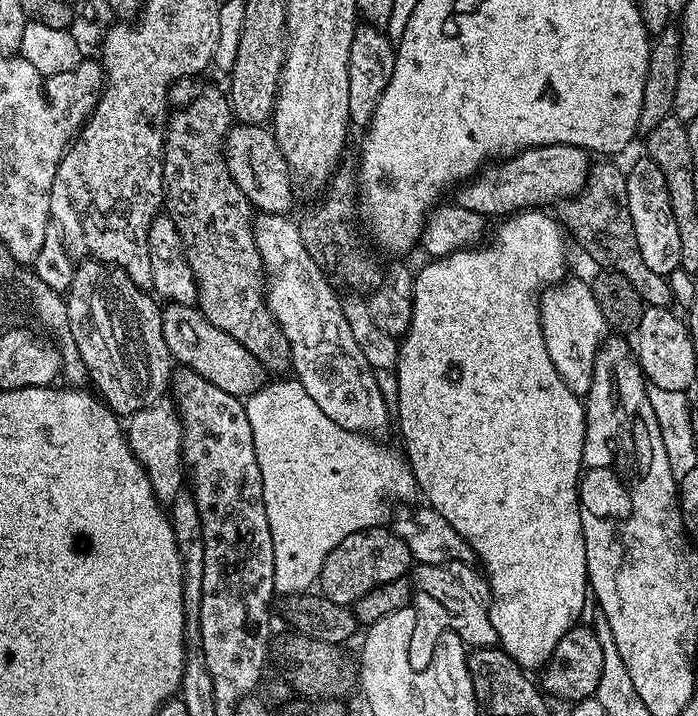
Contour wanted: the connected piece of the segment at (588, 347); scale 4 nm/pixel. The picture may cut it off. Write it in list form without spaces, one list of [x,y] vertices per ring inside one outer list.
[[[565,278],[559,284],[545,288],[539,302],[540,325],[546,342],[546,354],[550,354],[550,362],[554,362],[554,370],[558,370],[562,382],[570,386],[574,395],[587,397],[596,351],[606,339],[604,315],[594,298],[591,283],[587,279]]]

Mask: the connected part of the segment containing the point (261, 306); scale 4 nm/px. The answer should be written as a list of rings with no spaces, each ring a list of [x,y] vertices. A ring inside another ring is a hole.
[[[208,85],[201,89],[201,92],[196,96],[194,102],[171,113],[168,120],[167,133],[164,135],[163,146],[164,210],[171,218],[171,221],[174,222],[174,226],[177,227],[178,234],[182,238],[186,262],[190,262],[190,270],[196,279],[196,304],[201,314],[205,316],[211,324],[218,326],[218,330],[230,334],[230,338],[234,338],[242,346],[246,346],[246,350],[250,350],[250,354],[254,354],[254,358],[258,358],[258,362],[264,367],[265,373],[272,374],[272,372],[280,372],[276,374],[284,374],[287,373],[292,366],[290,342],[286,342],[286,334],[282,334],[278,322],[272,317],[272,312],[268,308],[264,267],[262,266],[262,258],[258,254],[258,246],[256,245],[256,239],[253,234],[254,209],[245,194],[242,193],[242,190],[238,189],[238,184],[230,178],[229,168],[226,166],[223,156],[224,139],[232,128],[233,123],[232,103],[227,93],[222,88],[218,89],[214,86],[208,87]]]

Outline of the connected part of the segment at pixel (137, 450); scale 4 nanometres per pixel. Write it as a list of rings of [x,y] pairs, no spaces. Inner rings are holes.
[[[175,403],[152,404],[149,408],[138,410],[127,417],[126,435],[134,458],[138,458],[138,462],[146,470],[146,478],[150,478],[150,486],[157,500],[161,505],[171,505],[172,500],[180,493],[186,482],[184,431]]]

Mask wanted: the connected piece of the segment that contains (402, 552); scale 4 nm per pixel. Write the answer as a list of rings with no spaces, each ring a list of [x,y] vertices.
[[[391,527],[358,530],[342,538],[342,542],[338,542],[338,546],[334,546],[330,554],[326,554],[326,562],[322,562],[318,588],[323,597],[330,602],[352,606],[358,598],[362,598],[362,594],[370,594],[370,590],[378,586],[408,576],[408,567],[413,567],[413,564],[406,542],[397,532],[392,531]]]

